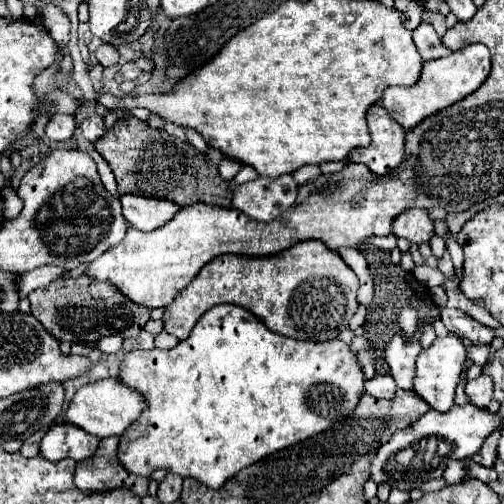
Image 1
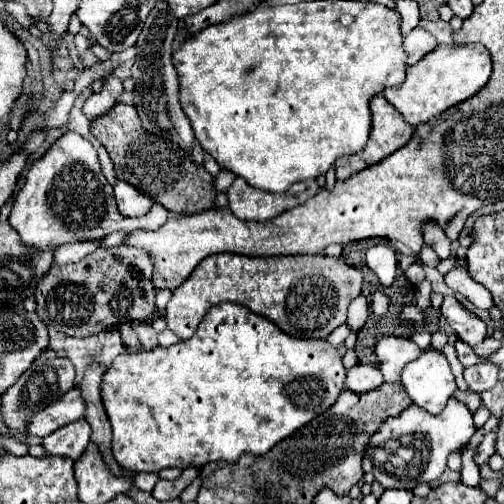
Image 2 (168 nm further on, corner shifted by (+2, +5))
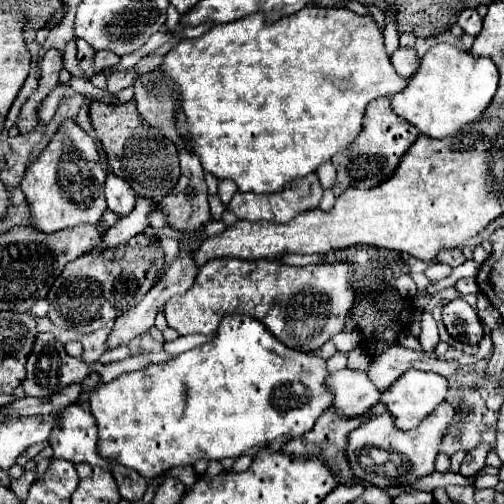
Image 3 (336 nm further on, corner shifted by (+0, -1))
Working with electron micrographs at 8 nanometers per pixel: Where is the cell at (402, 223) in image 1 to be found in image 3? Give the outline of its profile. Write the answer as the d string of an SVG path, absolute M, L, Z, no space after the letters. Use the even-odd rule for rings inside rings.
M446 249L446 251L440 251L438 253L438 257L436 257L436 261L440 261L440 263L446 263L446 265L450 265L450 267L456 267L456 265L460 265L460 263L464 263L466 261L466 257L462 255L462 251L460 249Z

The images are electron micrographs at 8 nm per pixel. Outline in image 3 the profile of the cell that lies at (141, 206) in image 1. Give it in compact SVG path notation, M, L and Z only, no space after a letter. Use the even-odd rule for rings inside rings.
M108 173L106 177L106 187L104 187L104 193L106 193L106 203L108 203L108 209L114 211L120 219L130 215L130 211L134 209L134 203L136 203L136 195L134 191L130 191L128 183L112 173Z

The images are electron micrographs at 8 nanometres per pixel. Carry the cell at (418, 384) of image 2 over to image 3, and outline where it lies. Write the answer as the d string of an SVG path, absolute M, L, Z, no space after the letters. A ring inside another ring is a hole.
M406 371L402 379L398 379L388 391L382 393L380 401L386 403L388 413L396 419L396 427L400 429L414 429L422 419L426 419L446 397L448 397L448 379L432 373L432 371Z

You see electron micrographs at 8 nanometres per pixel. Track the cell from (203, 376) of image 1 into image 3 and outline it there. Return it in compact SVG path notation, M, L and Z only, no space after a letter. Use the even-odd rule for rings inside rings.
M226 315L210 343L194 347L170 361L122 373L110 383L100 383L90 393L90 411L98 423L98 451L102 457L114 459L146 479L154 479L170 467L192 465L198 459L220 461L240 457L248 449L264 447L280 437L294 439L310 431L334 401L334 395L326 391L326 375L330 373L322 357L278 343L250 315Z

